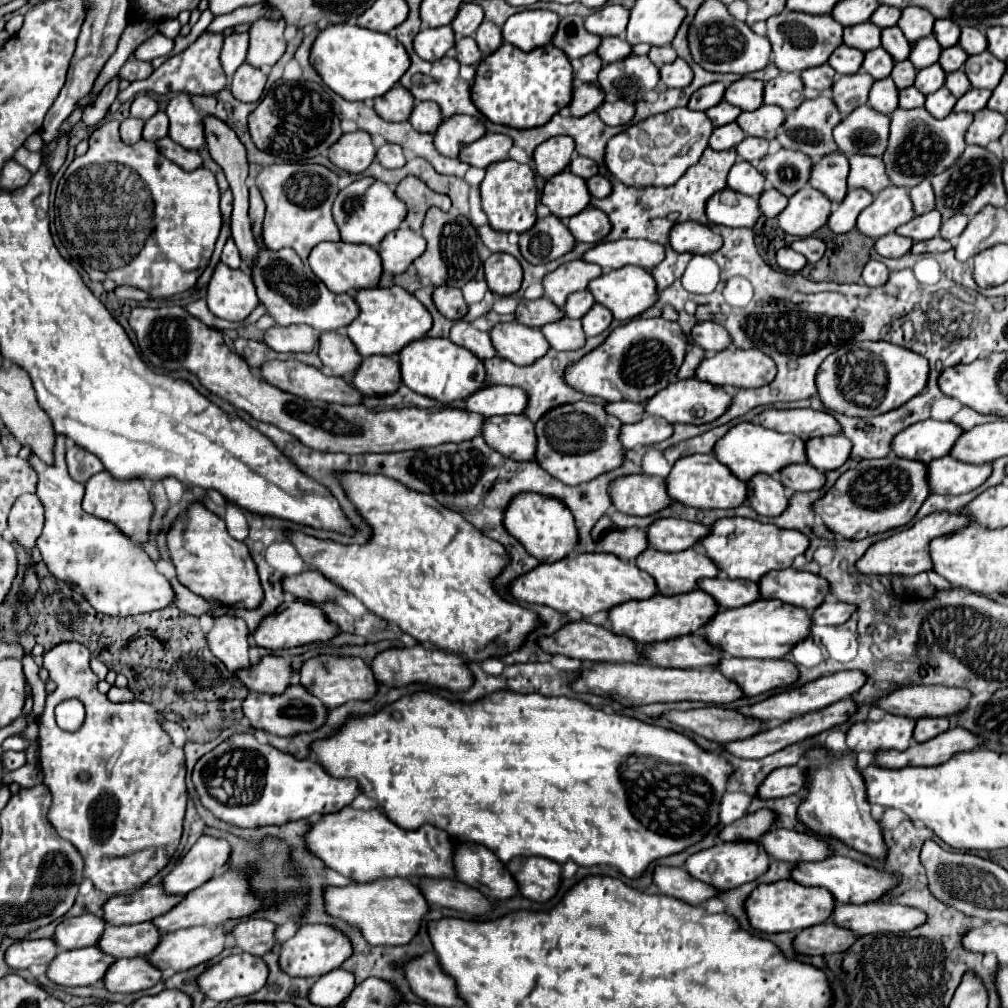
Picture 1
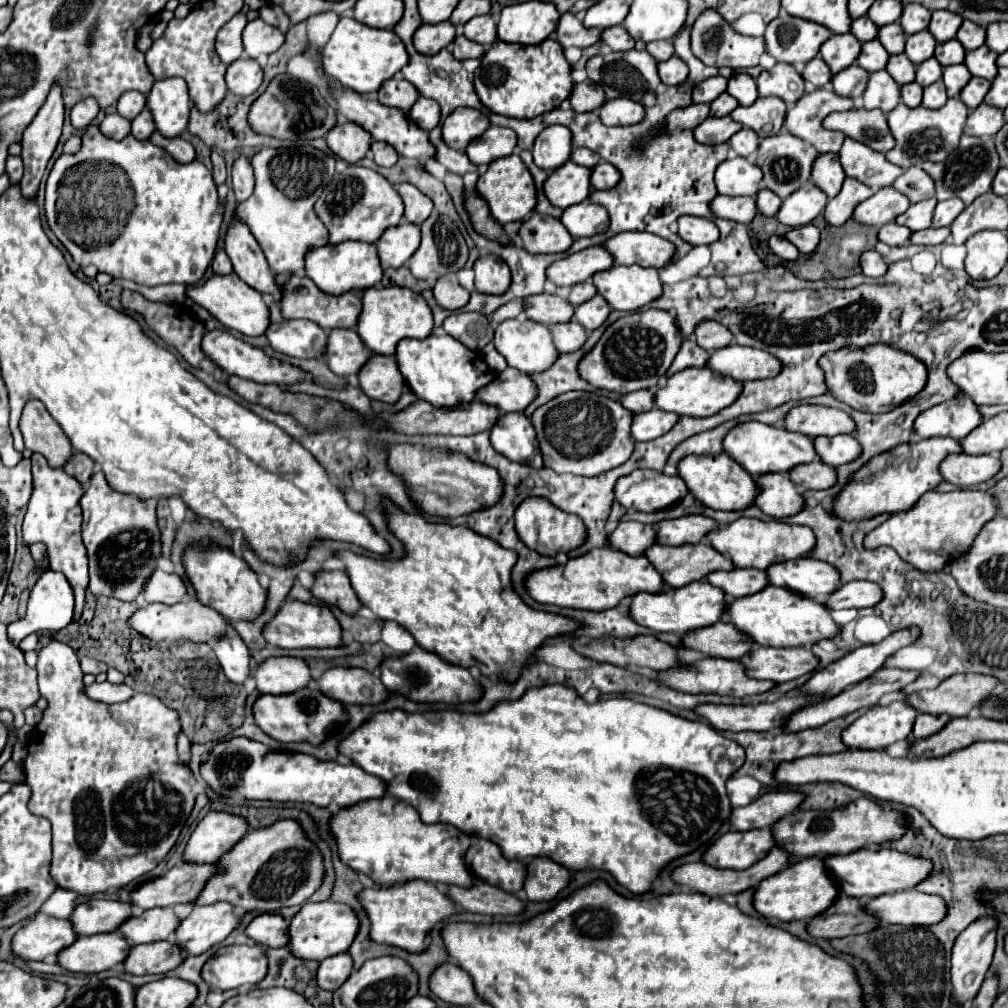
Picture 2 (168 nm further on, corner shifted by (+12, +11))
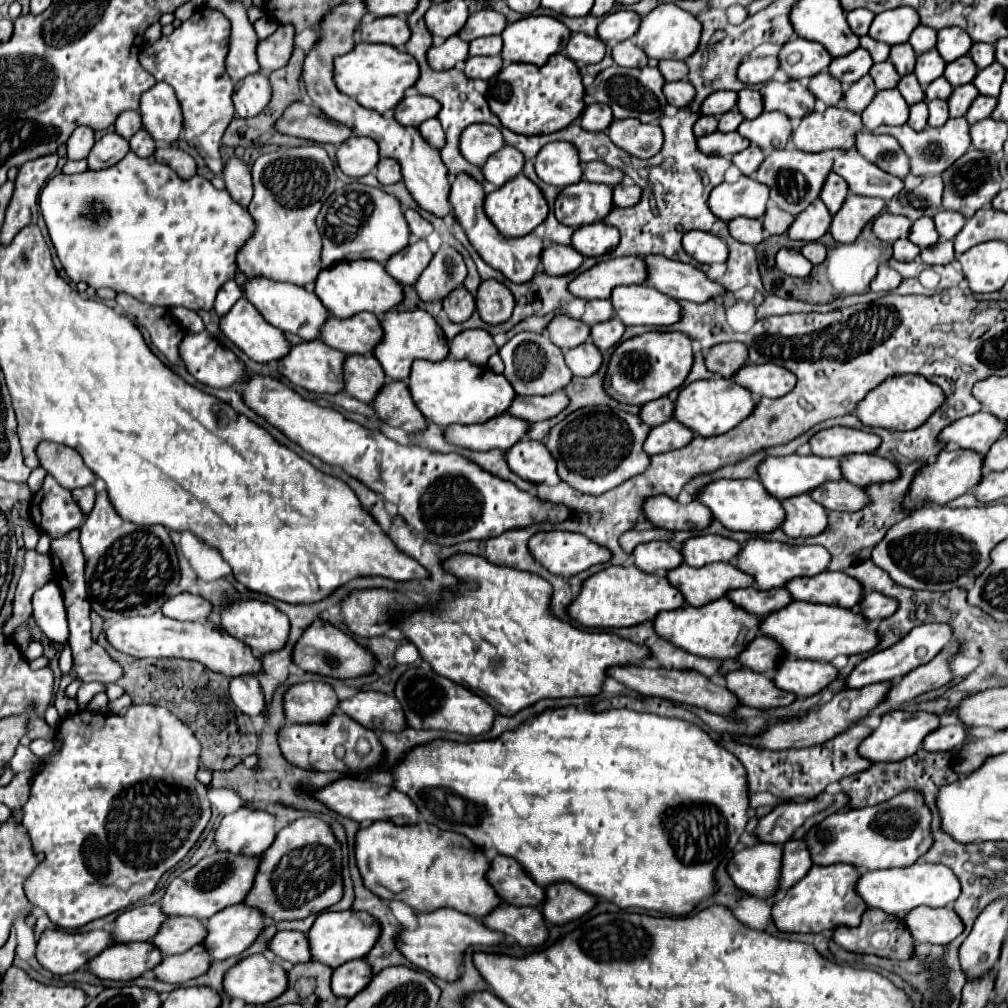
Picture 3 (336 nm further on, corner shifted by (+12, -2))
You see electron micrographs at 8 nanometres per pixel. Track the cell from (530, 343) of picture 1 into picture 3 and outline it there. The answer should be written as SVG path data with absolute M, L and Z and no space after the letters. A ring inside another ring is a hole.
M521 332L513 336L499 354L505 362L503 374L519 396L549 396L563 390L573 380L573 374L563 360L563 350L555 346L547 334Z

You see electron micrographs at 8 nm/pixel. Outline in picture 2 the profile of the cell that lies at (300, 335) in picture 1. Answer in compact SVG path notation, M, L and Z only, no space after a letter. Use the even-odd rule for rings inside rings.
M309 319L271 323L265 335L275 351L299 359L323 357L327 341L327 331L323 331L317 323Z

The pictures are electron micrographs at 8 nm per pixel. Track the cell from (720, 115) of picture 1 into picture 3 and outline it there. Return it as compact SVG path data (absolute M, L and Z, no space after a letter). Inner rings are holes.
M733 108L733 110L729 110L727 114L723 114L723 116L719 118L719 130L721 130L721 132L735 132L741 122L743 122L741 112L739 112L737 108Z

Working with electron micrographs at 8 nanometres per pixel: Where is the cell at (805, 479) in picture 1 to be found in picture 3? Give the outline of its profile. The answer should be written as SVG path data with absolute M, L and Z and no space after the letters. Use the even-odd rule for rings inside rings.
M843 480L843 482L827 482L827 486L821 486L811 494L815 502L819 502L827 510L839 510L839 512L857 512L865 508L871 500L865 494L863 488Z

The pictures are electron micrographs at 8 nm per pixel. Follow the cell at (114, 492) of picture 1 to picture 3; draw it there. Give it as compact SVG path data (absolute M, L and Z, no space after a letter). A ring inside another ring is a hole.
M105 490L97 492L95 506L81 528L81 548L85 554L85 582L91 608L105 618L105 610L125 610L127 596L139 596L143 604L165 596L169 584L179 584L179 560L169 530L163 526L139 528L125 522L115 512Z

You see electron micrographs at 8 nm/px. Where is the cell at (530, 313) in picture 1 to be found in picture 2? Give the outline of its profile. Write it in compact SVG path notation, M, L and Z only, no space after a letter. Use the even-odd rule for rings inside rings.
M529 295L523 299L523 313L527 319L543 323L543 325L553 325L553 323L565 323L571 321L573 317L573 307L569 305L567 299L559 295Z

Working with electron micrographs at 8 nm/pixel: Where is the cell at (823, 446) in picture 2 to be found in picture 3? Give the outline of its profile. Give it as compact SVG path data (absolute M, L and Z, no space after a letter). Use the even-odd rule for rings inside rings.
M851 454L851 458L841 458L841 466L845 480L861 488L895 482L901 476L901 470L895 462L877 454Z

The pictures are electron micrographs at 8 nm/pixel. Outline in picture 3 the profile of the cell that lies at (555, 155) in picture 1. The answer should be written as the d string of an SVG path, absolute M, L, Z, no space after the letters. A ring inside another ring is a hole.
M553 142L543 146L535 158L537 176L553 186L565 188L583 180L583 168L575 146L567 142Z

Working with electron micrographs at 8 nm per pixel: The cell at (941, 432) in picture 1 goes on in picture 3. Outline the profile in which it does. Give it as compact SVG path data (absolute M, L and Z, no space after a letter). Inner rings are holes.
M981 410L973 416L961 418L959 422L953 422L943 430L939 438L959 448L969 448L987 454L989 448L1005 434L1005 430L1007 430L1005 420L995 418L993 414Z

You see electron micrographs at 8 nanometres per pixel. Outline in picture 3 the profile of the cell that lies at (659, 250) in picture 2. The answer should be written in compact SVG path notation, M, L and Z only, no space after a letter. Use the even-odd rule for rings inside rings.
M659 256L643 258L649 268L647 284L657 288L659 292L675 298L675 300L689 300L689 302L709 302L725 294L725 288L707 278L707 274L691 264L665 260Z

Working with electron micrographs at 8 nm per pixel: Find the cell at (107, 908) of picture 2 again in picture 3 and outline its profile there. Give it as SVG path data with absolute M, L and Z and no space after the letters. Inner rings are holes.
M137 904L131 910L125 910L115 920L115 942L145 942L151 940L161 924L167 920L167 914L159 904Z

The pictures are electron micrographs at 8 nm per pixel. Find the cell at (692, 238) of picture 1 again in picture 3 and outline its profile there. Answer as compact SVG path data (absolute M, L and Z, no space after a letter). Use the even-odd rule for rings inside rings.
M699 230L687 232L683 236L683 248L691 258L695 258L701 264L727 262L727 256L729 256L729 248L725 240L721 240L715 234L699 232Z

